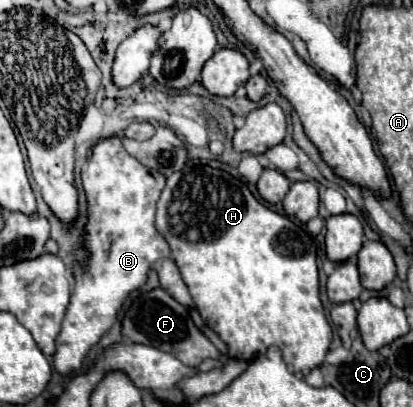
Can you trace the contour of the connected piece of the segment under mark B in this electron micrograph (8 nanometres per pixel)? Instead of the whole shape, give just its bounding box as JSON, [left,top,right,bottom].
[53,137,169,375]

